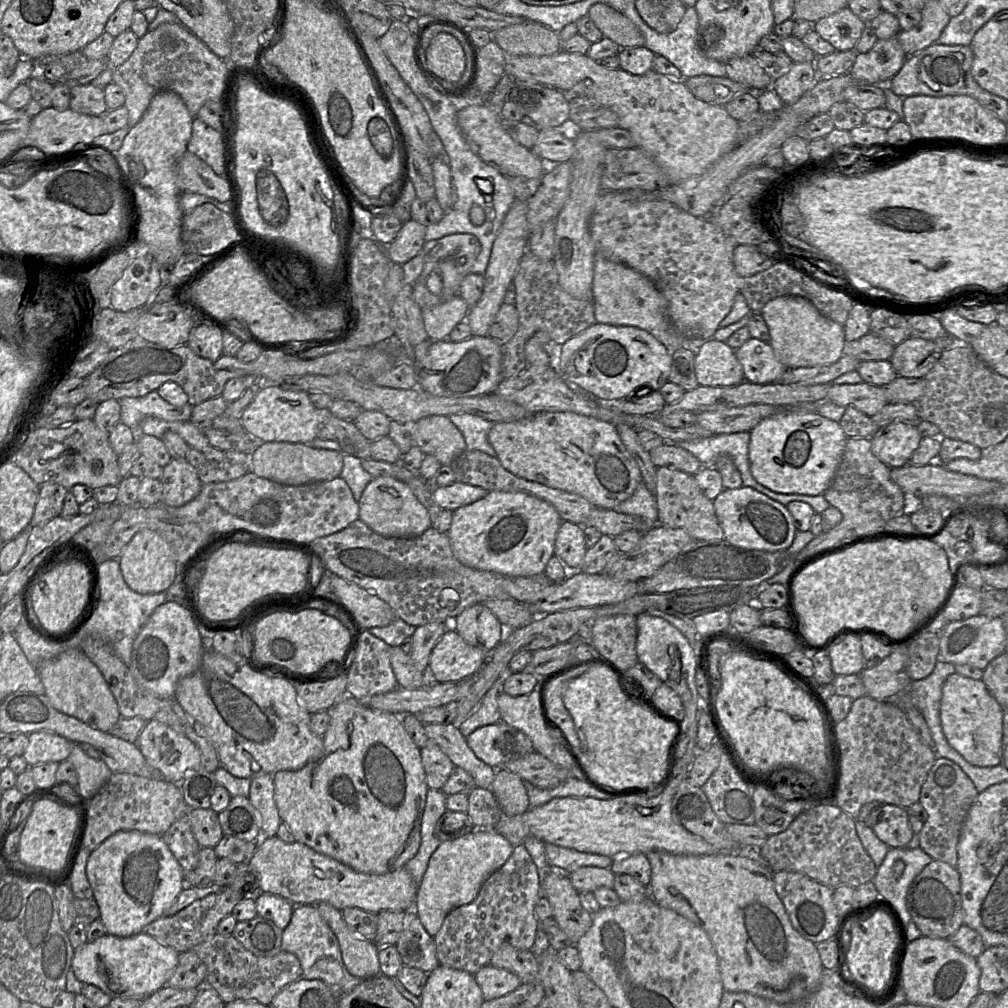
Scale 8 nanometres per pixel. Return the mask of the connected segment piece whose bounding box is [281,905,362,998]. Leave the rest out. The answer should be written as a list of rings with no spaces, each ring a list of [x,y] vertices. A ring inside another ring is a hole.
[[[315,905],[295,906],[290,923],[283,930],[281,950],[294,954],[302,967],[302,979],[321,980],[336,998],[348,994],[362,982],[346,969],[338,939],[320,916]]]

